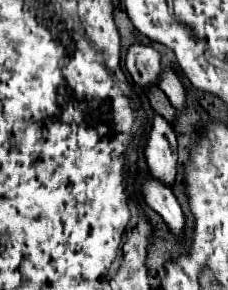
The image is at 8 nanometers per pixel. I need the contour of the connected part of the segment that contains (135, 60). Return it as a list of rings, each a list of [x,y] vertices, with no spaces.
[[[131,45],[125,55],[125,67],[137,85],[149,87],[149,83],[157,83],[157,71],[161,69],[161,57],[153,47]]]

